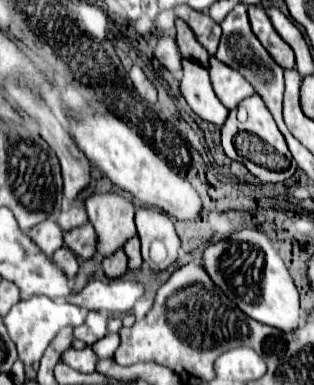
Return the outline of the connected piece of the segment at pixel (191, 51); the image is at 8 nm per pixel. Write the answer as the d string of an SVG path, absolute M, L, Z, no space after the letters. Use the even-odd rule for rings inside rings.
M176 18L176 42L178 42L178 50L184 58L192 58L194 62L202 64L204 68L208 66L208 52L200 46L200 42L196 42L192 30L180 18Z

